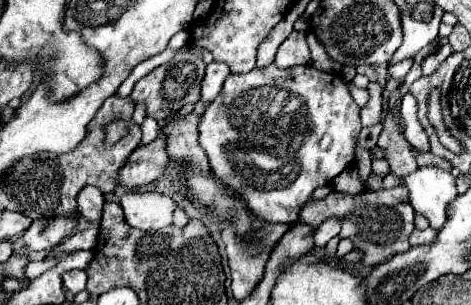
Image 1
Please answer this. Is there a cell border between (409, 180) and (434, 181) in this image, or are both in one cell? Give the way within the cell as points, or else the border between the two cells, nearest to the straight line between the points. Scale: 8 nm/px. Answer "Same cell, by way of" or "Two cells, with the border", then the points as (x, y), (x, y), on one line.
Same cell, by way of (421, 175)

